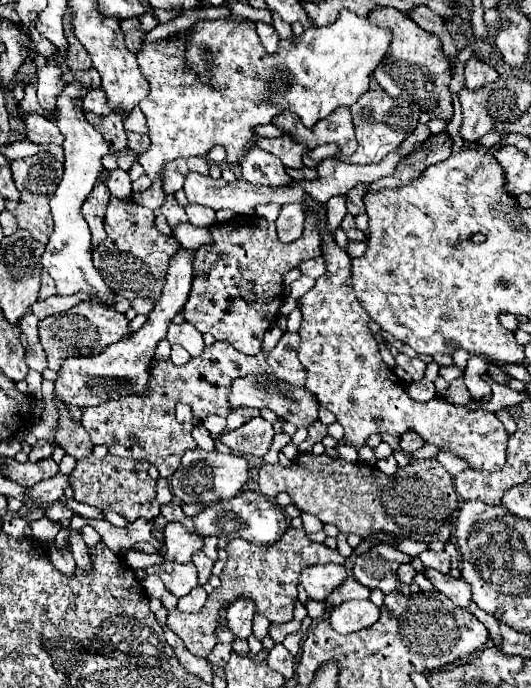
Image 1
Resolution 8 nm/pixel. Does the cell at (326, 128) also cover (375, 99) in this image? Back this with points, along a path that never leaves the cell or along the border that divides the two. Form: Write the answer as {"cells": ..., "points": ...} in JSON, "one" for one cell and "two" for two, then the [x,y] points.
{"cells":"two","points":[[340,154],[349,157],[355,154],[355,151],[358,147],[357,138],[354,132],[351,110],[349,109],[349,106]]}

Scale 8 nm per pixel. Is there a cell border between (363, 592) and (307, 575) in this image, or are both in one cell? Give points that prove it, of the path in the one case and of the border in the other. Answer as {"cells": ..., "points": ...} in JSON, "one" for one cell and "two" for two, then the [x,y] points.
{"cells":"two","points":[[326,601],[326,598],[333,591],[335,591],[335,589],[338,589],[339,587],[343,586],[343,583],[348,579],[348,576]]}

